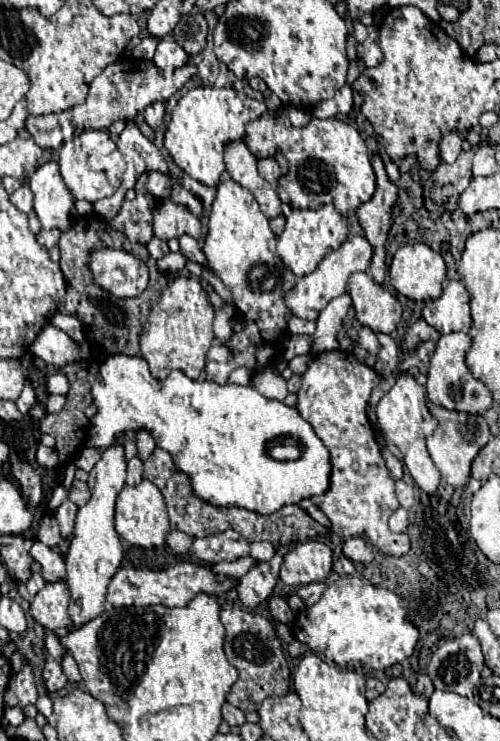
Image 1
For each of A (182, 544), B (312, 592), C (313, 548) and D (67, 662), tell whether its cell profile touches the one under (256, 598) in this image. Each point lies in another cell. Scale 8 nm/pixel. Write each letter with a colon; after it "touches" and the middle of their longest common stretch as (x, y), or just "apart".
A: apart
B: apart
C: touches (279, 567)
D: apart

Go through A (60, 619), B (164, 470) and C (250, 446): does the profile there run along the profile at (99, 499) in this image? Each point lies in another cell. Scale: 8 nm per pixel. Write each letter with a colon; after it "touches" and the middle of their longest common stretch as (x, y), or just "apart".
A: touches (68, 605)
B: apart
C: touches (109, 445)

